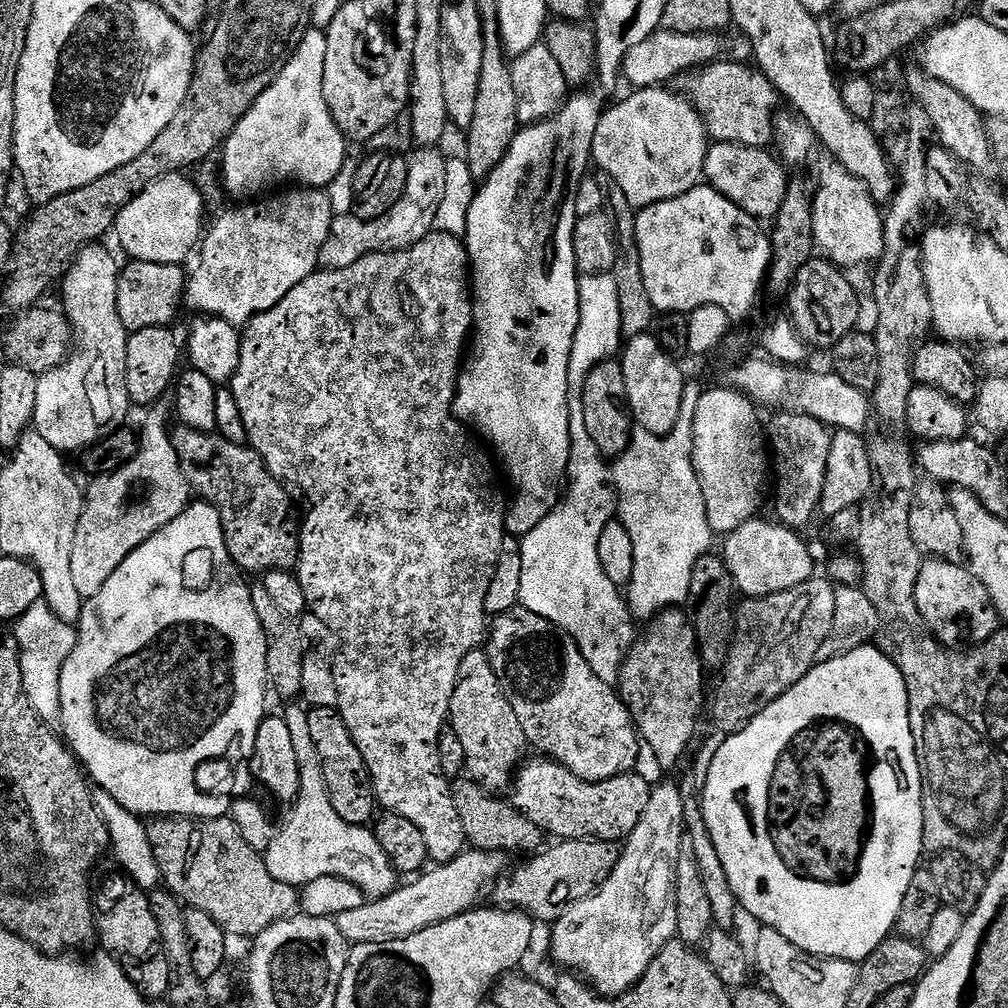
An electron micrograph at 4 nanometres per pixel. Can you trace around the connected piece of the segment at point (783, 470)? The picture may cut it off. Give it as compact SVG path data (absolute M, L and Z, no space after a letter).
M780 410L766 428L766 440L770 445L770 456L774 461L774 480L776 476L776 516L775 519L785 528L804 530L804 527L818 516L820 498L826 482L826 466L830 458L830 446L833 433L829 425L823 424L818 418L807 416L801 412Z

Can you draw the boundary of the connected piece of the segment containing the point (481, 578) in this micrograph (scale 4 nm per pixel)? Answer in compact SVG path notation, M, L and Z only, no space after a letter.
M433 230L425 240L401 252L375 252L354 262L354 266L324 268L313 272L298 282L298 286L294 286L294 290L290 290L290 294L286 294L278 306L258 314L249 324L243 325L238 370L230 382L252 451L263 456L264 464L273 476L289 485L297 484L308 499L308 517L300 528L300 561L294 567L294 572L302 586L302 594L306 594L308 612L326 622L338 645L332 661L334 682L338 686L336 708L366 762L373 795L377 803L385 807L385 811L408 818L418 830L422 830L429 861L437 865L449 864L455 856L465 851L468 844L458 810L454 810L449 777L441 772L437 744L450 718L450 702L456 683L460 680L458 666L462 666L462 658L466 658L466 654L477 651L485 643L486 590L490 590L496 563L506 543L506 500L500 497L500 488L496 485L493 457L488 457L476 445L475 435L456 436L462 424L457 420L452 404L456 401L456 382L460 379L466 345L474 328L470 261L465 241L458 237L450 232Z

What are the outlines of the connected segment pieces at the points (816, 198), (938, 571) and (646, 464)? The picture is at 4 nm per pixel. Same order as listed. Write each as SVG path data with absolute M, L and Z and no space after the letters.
M829 163L829 168L820 172L820 184L815 185L812 198L812 231L815 243L818 245L825 257L841 269L860 265L871 265L880 259L884 250L884 219L881 205L870 194L870 190L854 174L844 169L842 164Z
M928 558L920 565L916 601L929 632L945 646L971 646L988 640L998 630L998 613L972 569L948 558Z
M685 398L680 411L680 421L669 436L655 436L643 430L633 431L628 449L614 464L614 487L618 519L626 526L630 542L634 542L634 574L626 585L628 609L633 617L651 621L665 610L675 609L692 594L692 575L698 558L709 551L714 533L708 515L706 502L702 498L702 486L698 482L696 467L692 461L692 423L695 403Z

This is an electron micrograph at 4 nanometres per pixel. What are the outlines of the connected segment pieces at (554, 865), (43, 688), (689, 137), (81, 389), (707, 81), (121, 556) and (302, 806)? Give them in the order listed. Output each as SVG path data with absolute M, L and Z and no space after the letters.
M560 840L553 844L556 845L552 849L549 847L539 854L525 859L528 861L521 868L516 868L513 872L511 869L511 871L495 881L495 903L499 907L525 912L526 915L532 917L533 921L540 923L541 920L545 926L551 925L558 915L558 910L574 903L575 900L591 896L593 892L602 887L606 882L606 878L610 878L614 866L618 866L622 851L621 845L611 840Z
M46 603L35 604L26 610L26 614L15 621L16 640L15 647L19 651L20 669L24 693L30 706L45 722L56 722L60 719L60 675L62 666L72 647L76 645L77 629L71 624L62 622L54 610Z
M657 86L655 88L641 88L633 91L633 96L625 98L621 104L616 104L605 111L604 117L598 122L598 130L594 130L594 146L592 147L592 160L609 176L610 179L616 183L616 188L633 204L636 210L648 208L652 204L657 204L663 200L673 200L682 194L689 192L691 188L697 187L705 179L704 163L708 157L708 150L710 147L710 140L700 140L700 128L696 128L696 132L688 132L688 124L684 124L684 112L688 112L688 108L684 108L683 95L678 94L675 96L672 92L667 92L669 89L664 86Z
M100 242L88 245L77 254L64 273L62 311L72 323L74 351L55 370L40 376L36 391L36 409L32 415L34 431L46 438L46 442L50 442L50 446L57 448L61 454L79 453L100 443L117 428L125 427L127 420L124 419L128 416L128 408L130 409L126 390L126 346L130 333L126 326L122 326L122 314L118 314L118 282L122 268L119 263L116 265L111 250L103 248L104 246Z
M713 62L697 71L683 77L683 91L693 107L699 112L704 120L707 133L713 141L722 144L745 144L751 148L767 149L774 140L774 121L777 119L776 107L782 104L782 97L775 86L769 82L763 72L755 67L747 68L744 64L720 64Z
M160 406L149 412L152 413L144 424L144 432L139 433L140 449L135 458L118 471L93 479L92 485L86 488L70 562L74 586L82 597L91 598L98 594L106 578L126 562L131 552L138 550L138 546L145 544L155 532L182 514L190 503L188 473L180 465L174 450L168 416Z
M296 702L289 703L285 708L288 709L283 709L282 715L286 726L290 726L294 764L300 767L300 788L298 784L298 795L291 805L293 808L288 821L284 828L282 824L271 846L263 853L270 876L293 886L303 886L323 876L344 878L362 889L369 887L368 880L384 880L383 891L393 892L398 886L398 873L391 868L390 858L378 855L375 831L368 826L342 822L334 806L330 806L318 750L310 738L309 709Z

